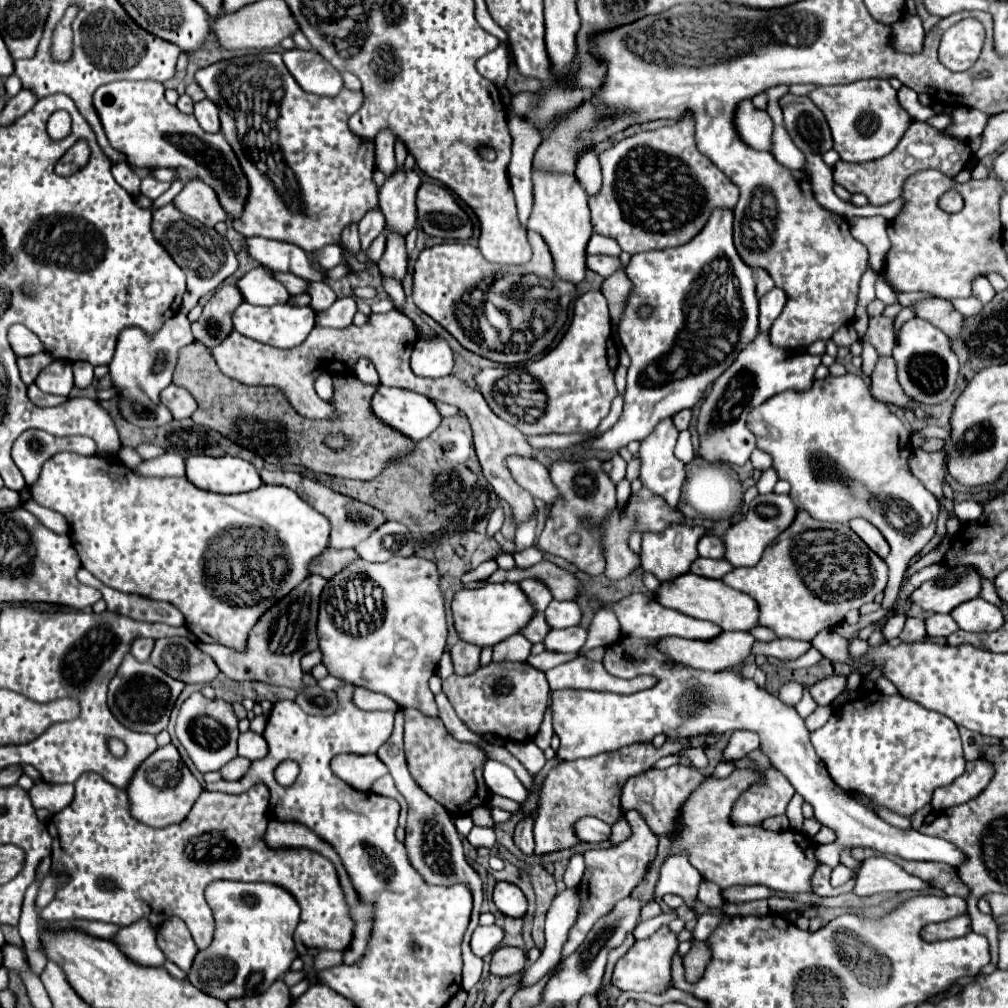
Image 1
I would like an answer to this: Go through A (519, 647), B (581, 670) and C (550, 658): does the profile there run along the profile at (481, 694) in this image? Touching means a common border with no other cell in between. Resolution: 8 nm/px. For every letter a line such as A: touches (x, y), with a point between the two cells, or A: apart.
A: touches (508, 660)
B: touches (547, 681)
C: touches (534, 667)

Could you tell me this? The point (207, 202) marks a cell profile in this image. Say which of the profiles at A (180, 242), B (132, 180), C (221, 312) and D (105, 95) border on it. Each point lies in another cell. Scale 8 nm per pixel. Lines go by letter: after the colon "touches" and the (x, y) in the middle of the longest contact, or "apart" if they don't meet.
A: touches (191, 216)
B: apart
C: apart
D: touches (214, 193)

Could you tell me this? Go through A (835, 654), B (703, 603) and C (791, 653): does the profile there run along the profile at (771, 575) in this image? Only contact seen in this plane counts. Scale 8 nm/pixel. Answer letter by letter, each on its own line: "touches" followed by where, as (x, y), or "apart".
A: touches (820, 631)
B: touches (747, 595)
C: touches (794, 639)

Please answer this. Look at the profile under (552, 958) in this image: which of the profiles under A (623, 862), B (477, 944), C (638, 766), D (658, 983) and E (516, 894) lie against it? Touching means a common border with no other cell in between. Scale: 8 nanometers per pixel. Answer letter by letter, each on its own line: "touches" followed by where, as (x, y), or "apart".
A: touches (573, 924)
B: apart
C: apart
D: apart
E: apart

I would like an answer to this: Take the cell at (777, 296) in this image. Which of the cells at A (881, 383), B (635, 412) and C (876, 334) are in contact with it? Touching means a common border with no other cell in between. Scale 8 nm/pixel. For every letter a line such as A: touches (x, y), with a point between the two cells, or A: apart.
A: apart
B: touches (758, 315)
C: apart

